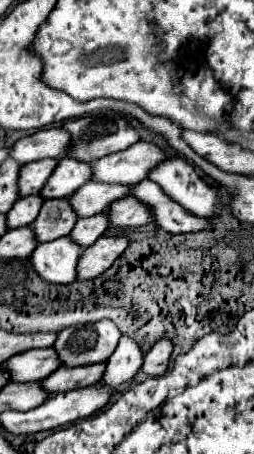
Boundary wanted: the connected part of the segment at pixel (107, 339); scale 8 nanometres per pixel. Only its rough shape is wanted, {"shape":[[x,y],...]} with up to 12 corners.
{"shape":[[111,320],[69,326],[53,348],[65,366],[105,362],[117,348]]}

